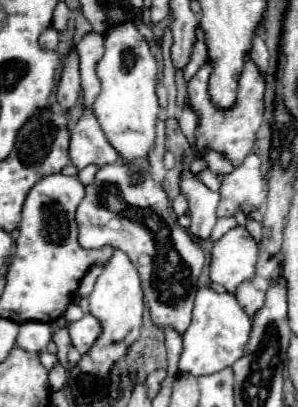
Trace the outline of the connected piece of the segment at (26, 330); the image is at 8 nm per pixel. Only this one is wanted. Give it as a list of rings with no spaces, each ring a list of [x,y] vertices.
[[[24,322],[24,324],[20,324],[20,334],[18,334],[16,344],[28,352],[42,352],[42,350],[46,350],[50,340],[52,340],[52,334],[50,334],[48,324]]]

